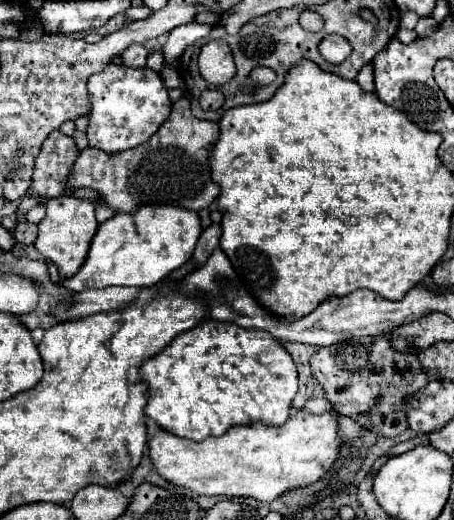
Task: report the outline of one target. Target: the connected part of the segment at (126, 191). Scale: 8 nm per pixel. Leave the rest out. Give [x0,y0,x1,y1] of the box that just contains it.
[69,97,219,211]

